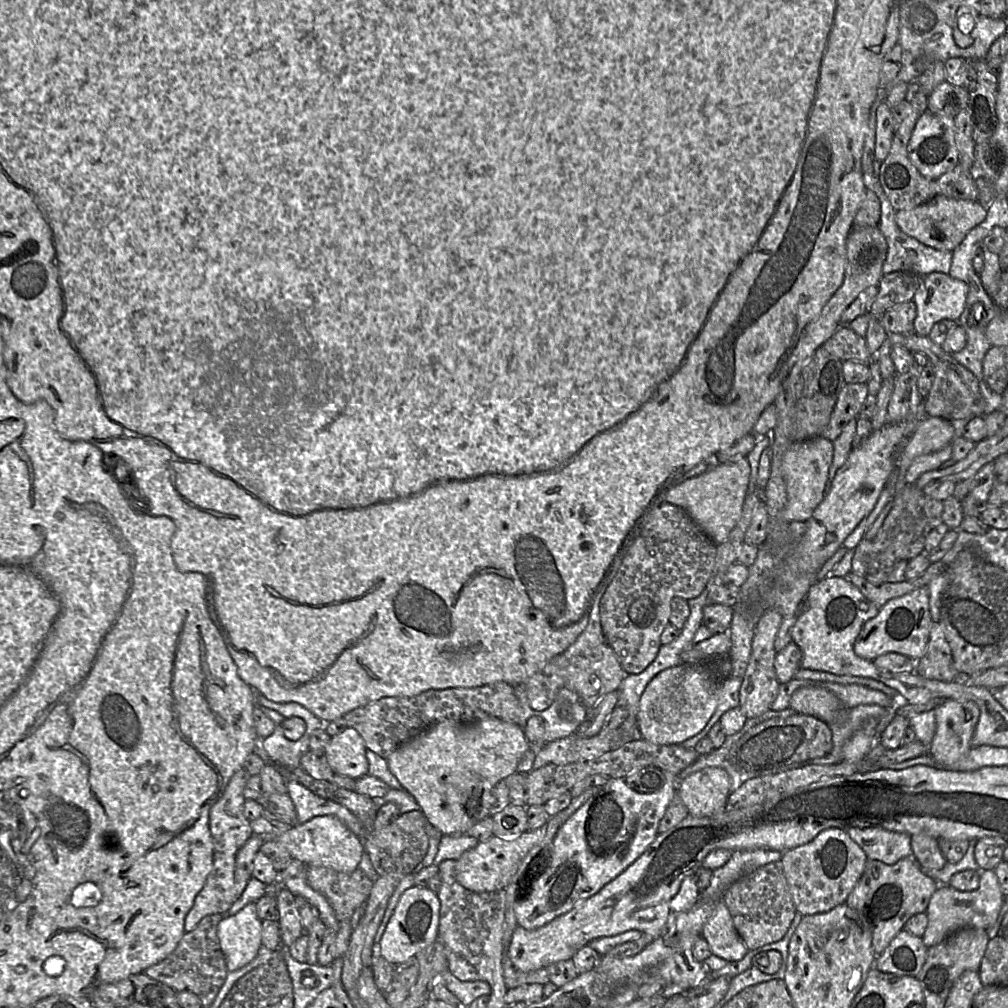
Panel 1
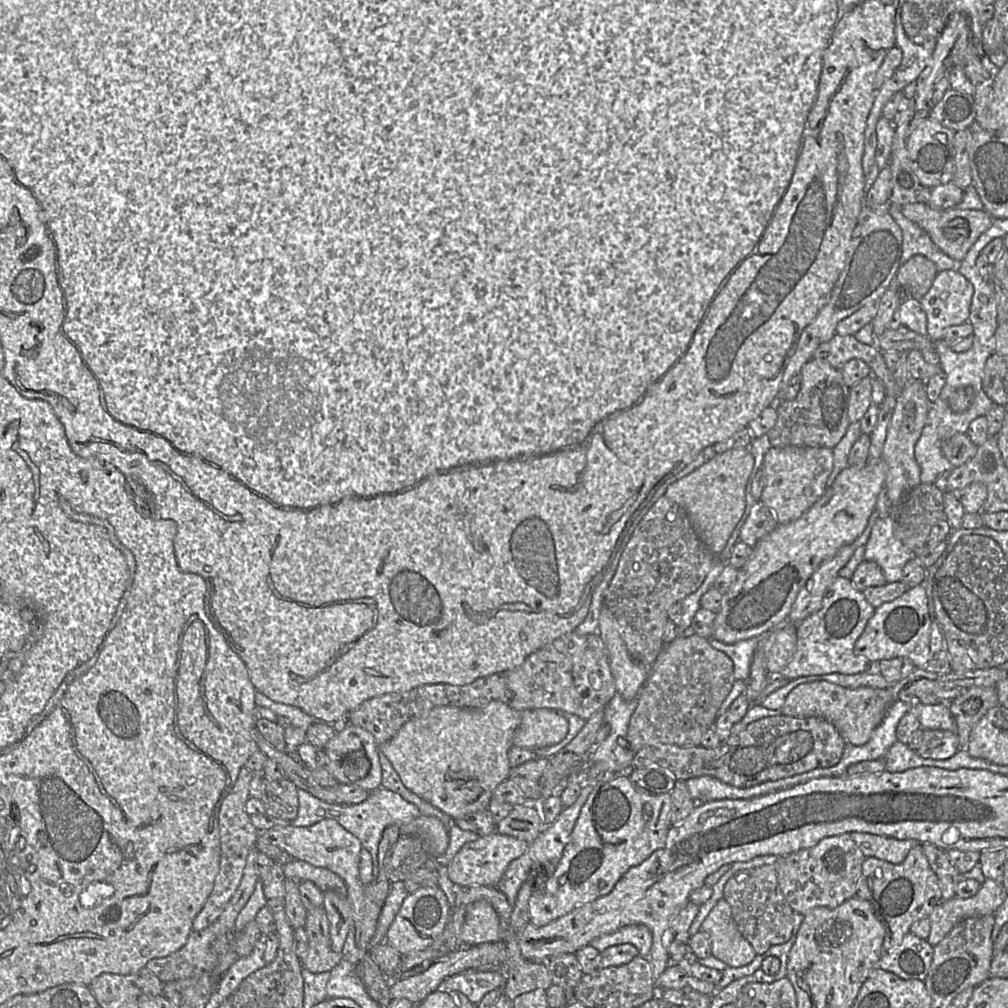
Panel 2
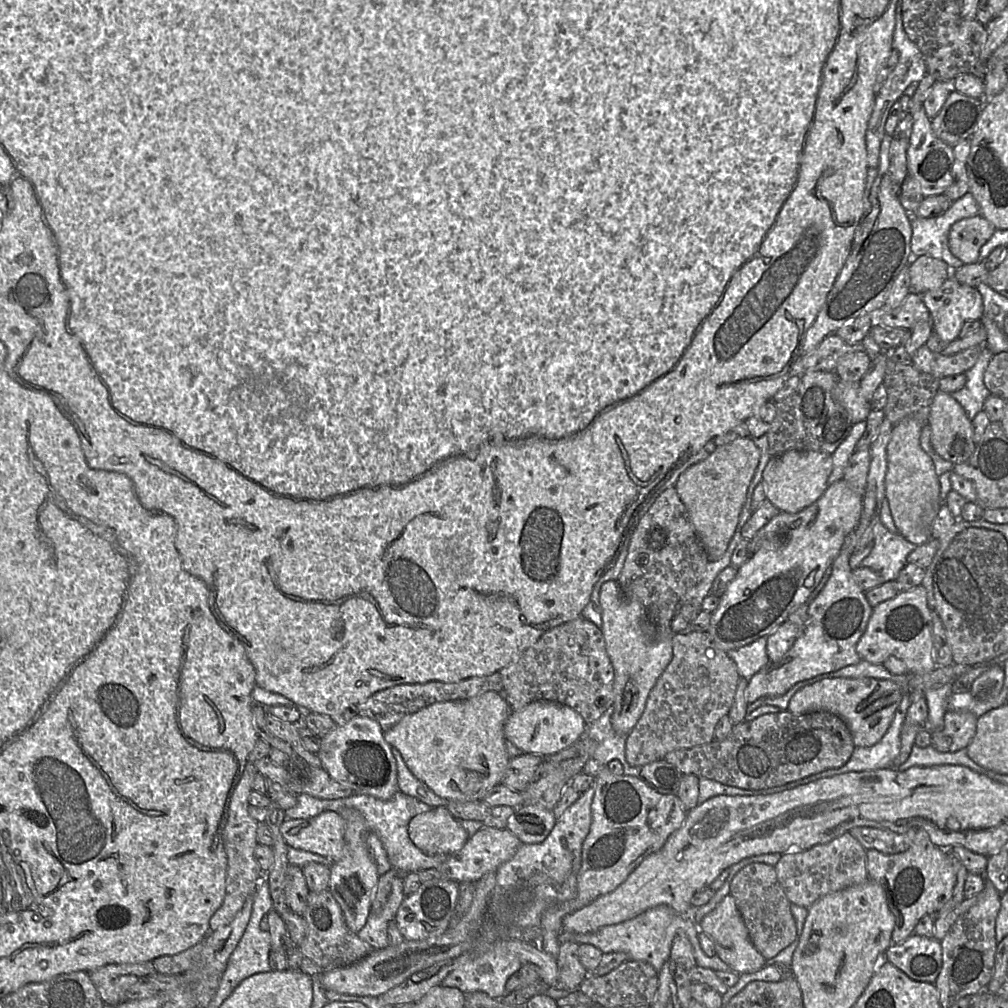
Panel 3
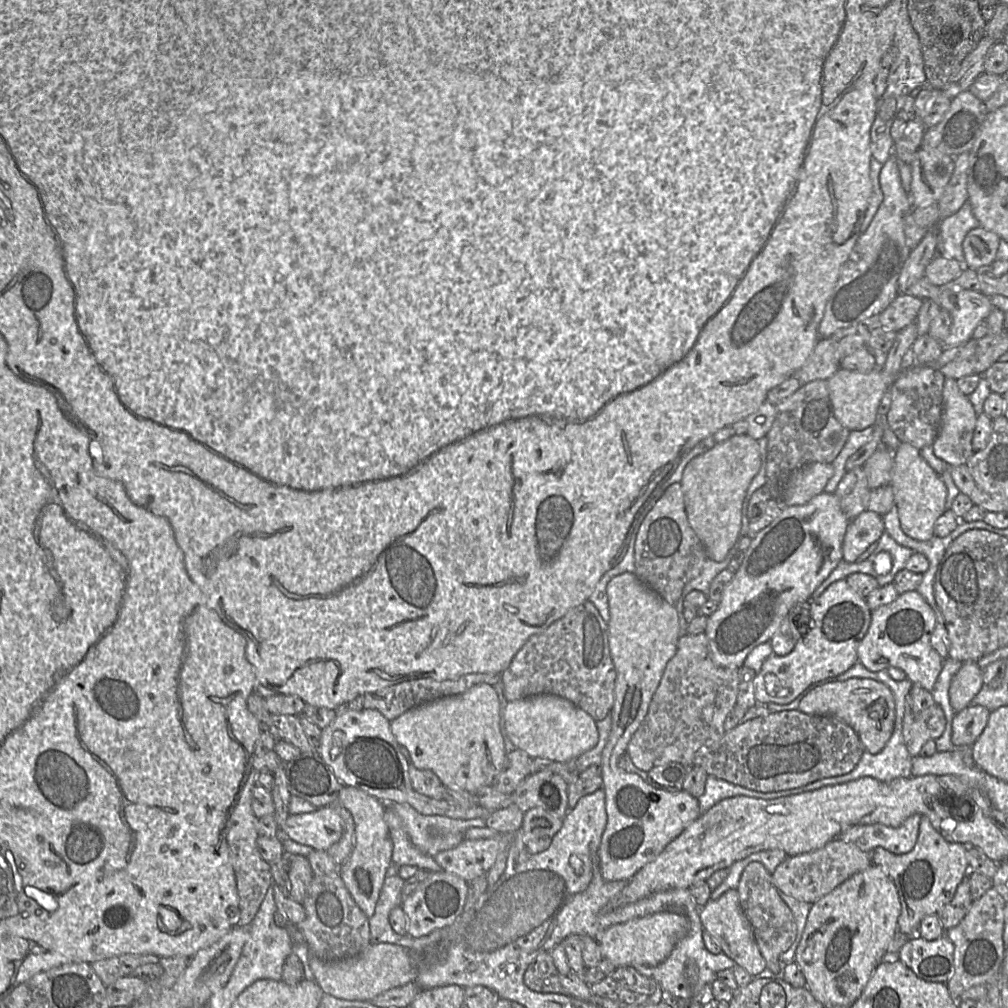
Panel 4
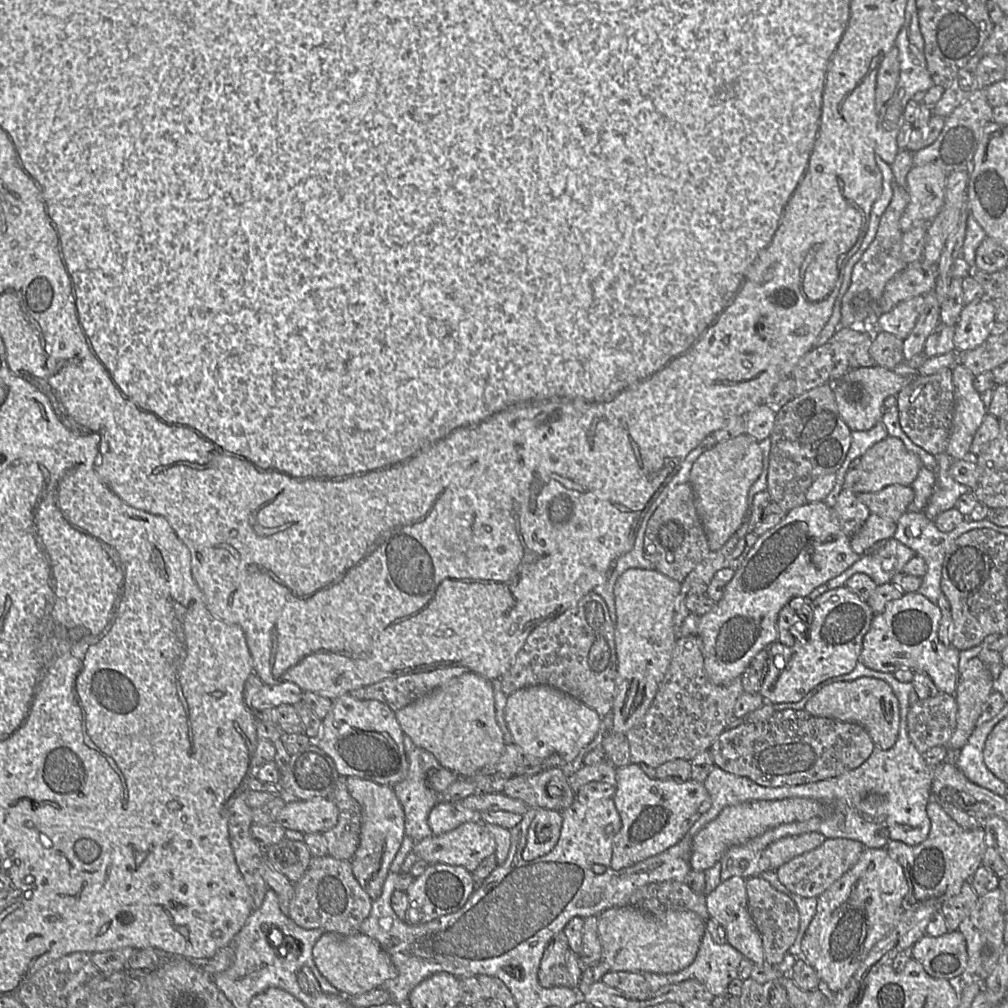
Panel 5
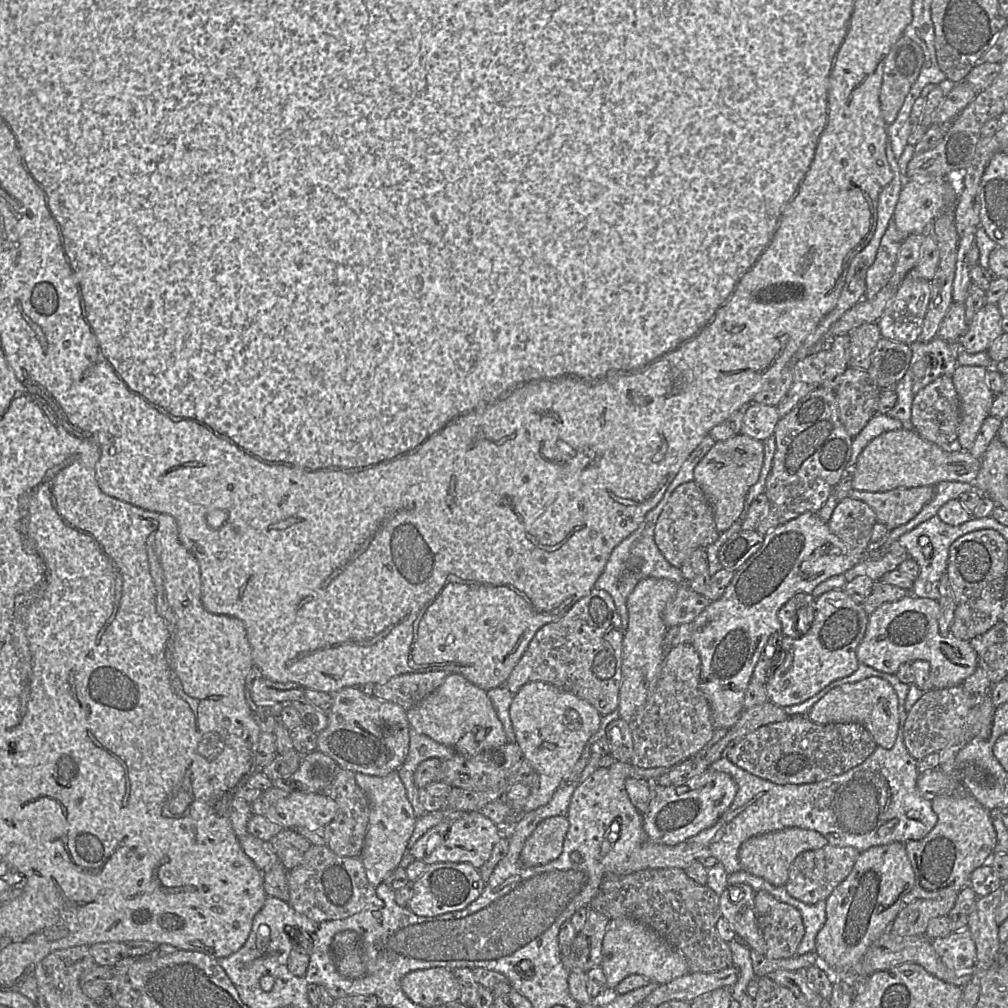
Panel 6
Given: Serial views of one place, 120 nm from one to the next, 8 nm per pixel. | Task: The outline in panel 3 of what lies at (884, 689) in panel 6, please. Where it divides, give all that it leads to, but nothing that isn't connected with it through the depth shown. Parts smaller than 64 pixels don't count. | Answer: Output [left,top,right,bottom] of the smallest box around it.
[787,678,904,747]

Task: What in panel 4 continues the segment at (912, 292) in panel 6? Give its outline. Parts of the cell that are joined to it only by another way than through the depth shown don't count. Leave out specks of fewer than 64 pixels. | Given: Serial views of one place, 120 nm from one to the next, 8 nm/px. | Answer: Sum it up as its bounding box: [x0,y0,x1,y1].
[876,294,923,332]

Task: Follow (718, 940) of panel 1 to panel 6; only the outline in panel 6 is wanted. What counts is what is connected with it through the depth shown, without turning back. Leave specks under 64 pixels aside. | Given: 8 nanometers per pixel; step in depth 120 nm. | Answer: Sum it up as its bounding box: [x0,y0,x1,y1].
[719,884,766,954]

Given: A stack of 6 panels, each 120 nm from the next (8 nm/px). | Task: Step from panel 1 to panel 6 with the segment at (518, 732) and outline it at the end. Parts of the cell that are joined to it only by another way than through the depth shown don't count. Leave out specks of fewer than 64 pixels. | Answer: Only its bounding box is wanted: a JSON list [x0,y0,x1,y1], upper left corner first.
[406,673,507,756]

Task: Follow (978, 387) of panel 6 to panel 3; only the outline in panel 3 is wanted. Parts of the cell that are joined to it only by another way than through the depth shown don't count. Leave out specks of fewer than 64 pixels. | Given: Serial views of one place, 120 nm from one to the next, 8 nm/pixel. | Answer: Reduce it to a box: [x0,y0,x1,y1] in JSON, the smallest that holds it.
[928,391,973,465]

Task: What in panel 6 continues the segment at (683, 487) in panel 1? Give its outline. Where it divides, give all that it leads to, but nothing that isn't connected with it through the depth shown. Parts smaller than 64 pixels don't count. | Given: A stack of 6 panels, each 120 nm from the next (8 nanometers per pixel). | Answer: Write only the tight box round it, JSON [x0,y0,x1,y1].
[694,434,764,533]

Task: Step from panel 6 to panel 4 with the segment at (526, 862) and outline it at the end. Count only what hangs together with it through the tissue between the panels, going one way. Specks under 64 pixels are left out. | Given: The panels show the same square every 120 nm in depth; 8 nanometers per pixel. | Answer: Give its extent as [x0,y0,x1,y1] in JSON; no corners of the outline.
[520,807,563,854]

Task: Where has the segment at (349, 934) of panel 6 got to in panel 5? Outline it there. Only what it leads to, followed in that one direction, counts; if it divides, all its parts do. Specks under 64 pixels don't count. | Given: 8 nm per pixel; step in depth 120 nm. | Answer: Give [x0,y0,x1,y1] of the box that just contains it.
[312,933,398,997]

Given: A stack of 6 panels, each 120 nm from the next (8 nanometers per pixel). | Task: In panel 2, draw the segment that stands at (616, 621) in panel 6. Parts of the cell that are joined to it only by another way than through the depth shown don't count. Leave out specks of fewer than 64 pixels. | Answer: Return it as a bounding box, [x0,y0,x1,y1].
[502,633,616,720]

